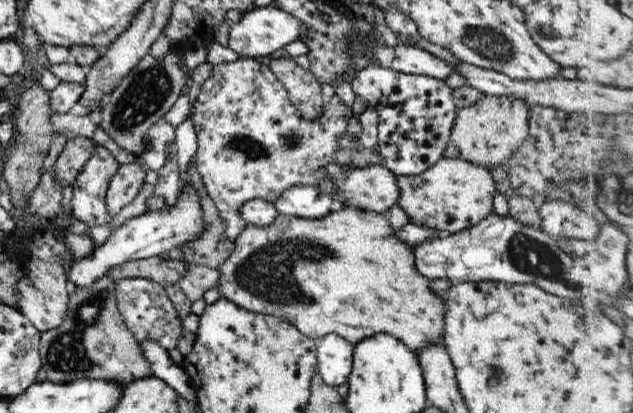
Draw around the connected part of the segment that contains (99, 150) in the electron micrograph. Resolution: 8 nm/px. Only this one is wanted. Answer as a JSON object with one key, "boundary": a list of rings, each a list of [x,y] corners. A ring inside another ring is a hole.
{"boundary":[[[96,145],[93,156],[87,160],[82,171],[72,185],[71,201],[72,218],[92,228],[93,226],[110,225],[110,232],[119,229],[113,227],[113,216],[108,213],[105,199],[110,183],[119,171],[119,163],[111,152],[101,145]]]}

